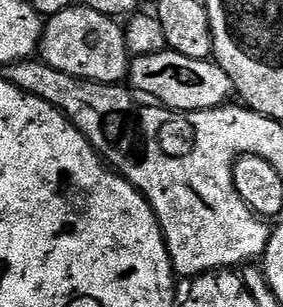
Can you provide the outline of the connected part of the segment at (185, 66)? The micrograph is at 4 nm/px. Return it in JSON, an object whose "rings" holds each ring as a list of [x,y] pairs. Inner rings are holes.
{"rings":[[[171,49],[157,54],[139,54],[130,61],[128,85],[138,95],[150,94],[150,99],[170,110],[210,110],[226,105],[234,97],[233,82],[223,68],[212,60],[191,60],[191,56],[179,56]]]}

